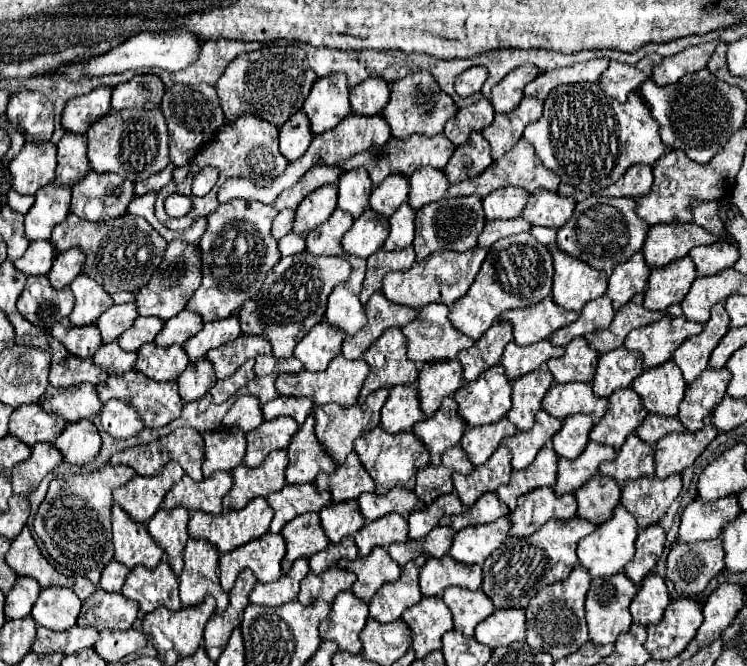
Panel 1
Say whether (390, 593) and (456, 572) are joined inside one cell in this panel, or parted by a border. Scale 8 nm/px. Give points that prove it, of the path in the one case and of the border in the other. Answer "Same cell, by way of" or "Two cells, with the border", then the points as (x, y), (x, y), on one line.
Two cells, with the border (423, 597), (419, 586), (420, 569), (422, 569), (424, 563), (426, 563), (429, 557)

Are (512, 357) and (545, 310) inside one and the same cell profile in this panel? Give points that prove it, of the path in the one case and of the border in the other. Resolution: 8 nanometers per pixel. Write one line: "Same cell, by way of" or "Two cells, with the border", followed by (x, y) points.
Two cells, with the border (513, 340), (518, 345), (528, 346), (536, 344), (538, 341), (543, 341), (544, 339), (550, 338)

